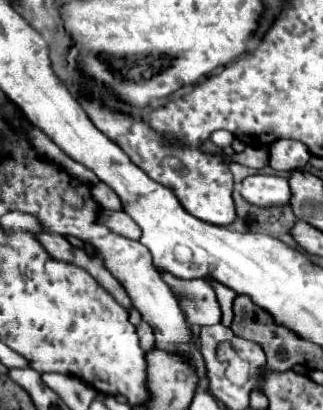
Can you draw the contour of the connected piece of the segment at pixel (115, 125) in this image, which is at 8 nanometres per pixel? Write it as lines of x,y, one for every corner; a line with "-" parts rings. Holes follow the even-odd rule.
77,97
77,101
87,111
87,115
97,125
97,129
103,131
111,141
115,141
137,167
141,167
153,181
159,181
161,185
169,187
175,193
175,197
185,207
185,211
189,211
193,217
197,217
201,221
207,221
213,225
233,223
233,219
235,219
235,207
231,201
233,175
225,167
223,157
205,155
199,149
179,149
177,145
173,145
173,149
171,149
171,145
165,147
161,143
161,135
155,133
147,123
121,115
121,113
107,111
99,103
89,103
89,101
83,101
81,97
-
177,165
183,165
185,169
175,169

